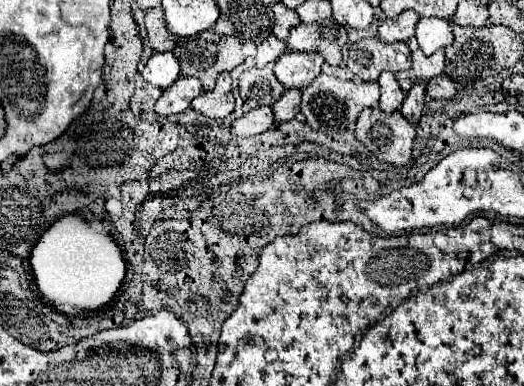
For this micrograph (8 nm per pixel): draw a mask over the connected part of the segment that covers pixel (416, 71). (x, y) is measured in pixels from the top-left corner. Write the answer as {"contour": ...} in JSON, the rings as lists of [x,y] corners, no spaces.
{"contour":[[[414,43],[412,51],[412,67],[408,71],[396,73],[396,79],[404,91],[408,91],[414,83],[428,83],[432,77],[444,71],[444,51],[436,51],[432,57],[426,57],[422,49]]]}

